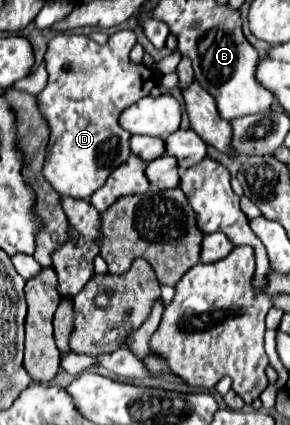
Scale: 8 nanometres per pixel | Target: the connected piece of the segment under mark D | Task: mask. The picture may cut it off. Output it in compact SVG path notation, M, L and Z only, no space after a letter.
M130 30L114 32L102 46L74 34L56 34L48 44L46 68L50 78L36 100L50 128L42 176L60 196L90 198L130 156L130 134L116 120L124 108L148 96L156 85L150 68L130 64L128 52L134 44L136 34Z

